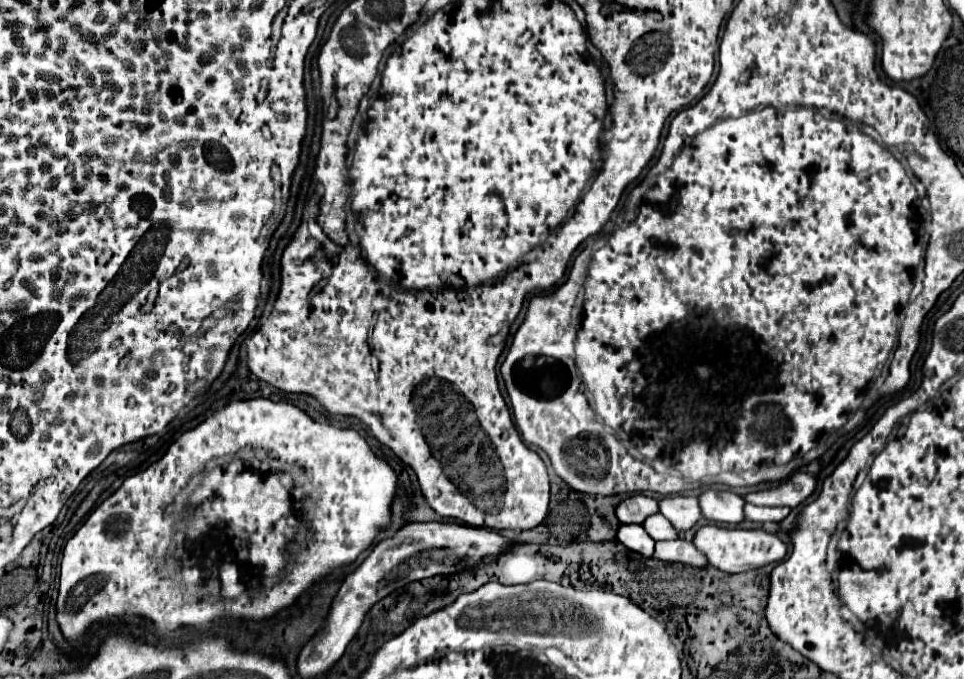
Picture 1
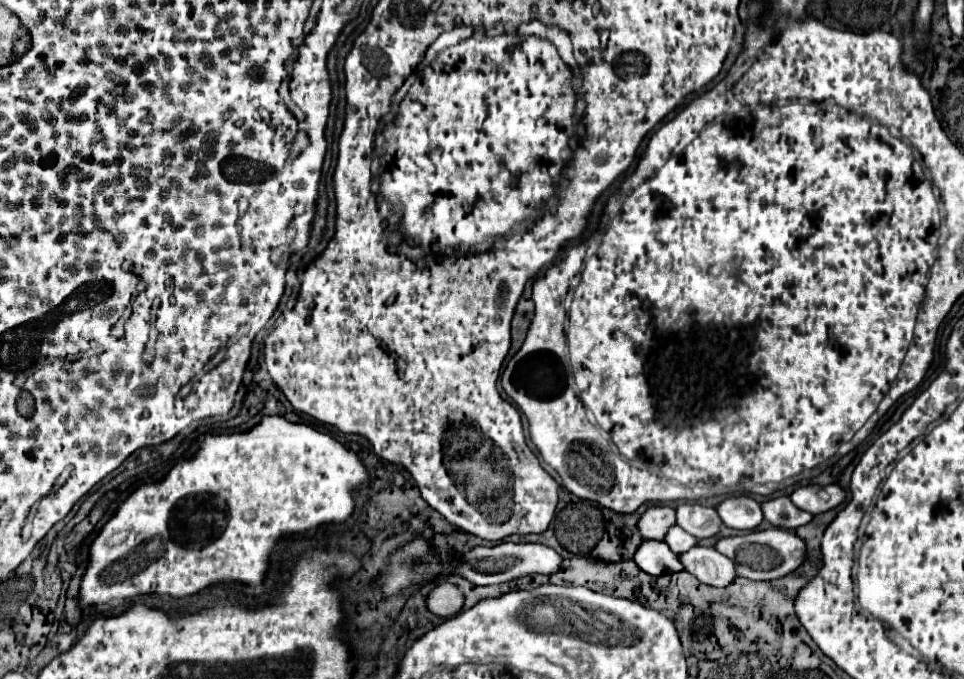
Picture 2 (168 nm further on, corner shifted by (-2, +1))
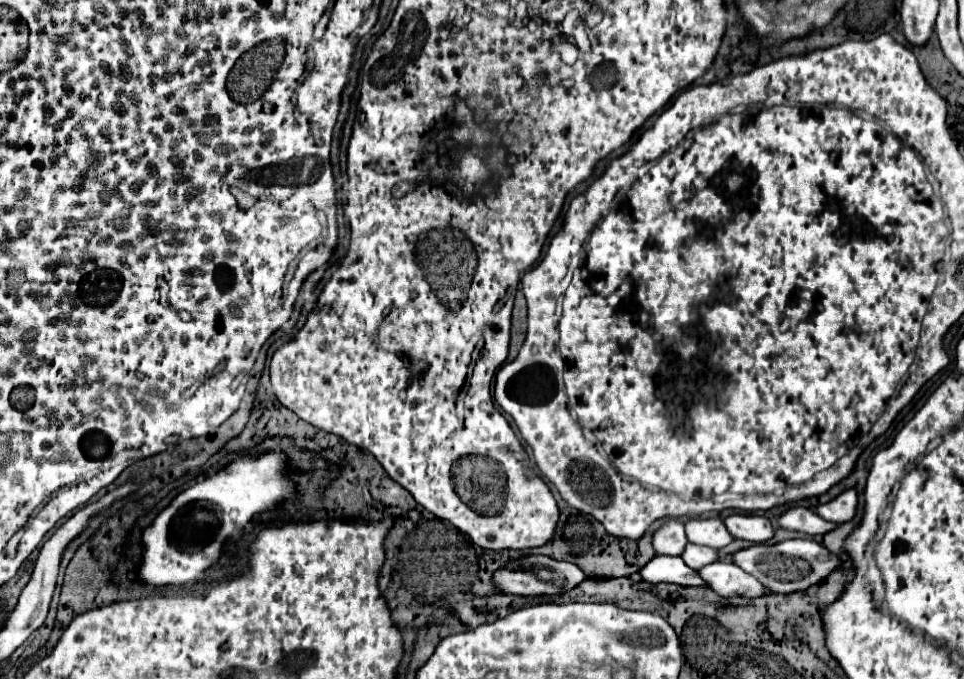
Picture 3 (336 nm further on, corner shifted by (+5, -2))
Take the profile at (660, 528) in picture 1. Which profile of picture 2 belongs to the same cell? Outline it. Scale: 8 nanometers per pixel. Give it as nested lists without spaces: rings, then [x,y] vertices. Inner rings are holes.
[[[674,524],[674,528],[672,528],[672,526],[668,528],[668,532],[666,532],[666,536],[664,536],[664,542],[670,546],[672,552],[680,554],[680,552],[686,552],[688,548],[692,548],[698,540],[696,540],[692,534],[684,532],[680,526]]]

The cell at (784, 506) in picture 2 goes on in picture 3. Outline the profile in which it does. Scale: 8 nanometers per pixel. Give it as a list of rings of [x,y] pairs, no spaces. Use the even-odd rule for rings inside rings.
[[[793,507],[789,511],[785,511],[781,517],[779,517],[779,525],[783,529],[789,529],[789,531],[799,531],[799,533],[807,533],[807,535],[825,535],[833,529],[837,529],[839,525],[837,523],[831,523],[831,521],[825,521],[821,519],[815,511],[811,509],[805,509],[805,507]]]

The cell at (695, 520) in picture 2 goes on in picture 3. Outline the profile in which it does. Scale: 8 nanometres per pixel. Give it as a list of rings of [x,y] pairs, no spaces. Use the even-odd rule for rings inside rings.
[[[691,519],[685,523],[685,533],[691,543],[713,549],[721,549],[733,541],[733,535],[721,519]]]

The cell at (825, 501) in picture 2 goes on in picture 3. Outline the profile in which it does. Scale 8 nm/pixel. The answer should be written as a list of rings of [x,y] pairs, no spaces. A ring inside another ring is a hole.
[[[855,489],[843,491],[837,499],[815,507],[815,511],[817,511],[817,515],[821,515],[827,521],[847,523],[855,517],[855,511],[857,511],[857,491]]]

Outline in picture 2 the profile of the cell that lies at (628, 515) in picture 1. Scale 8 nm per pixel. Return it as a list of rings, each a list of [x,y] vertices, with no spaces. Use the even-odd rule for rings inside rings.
[[[648,506],[646,512],[638,518],[638,530],[644,538],[662,540],[666,528],[676,522],[674,508],[670,506]]]

